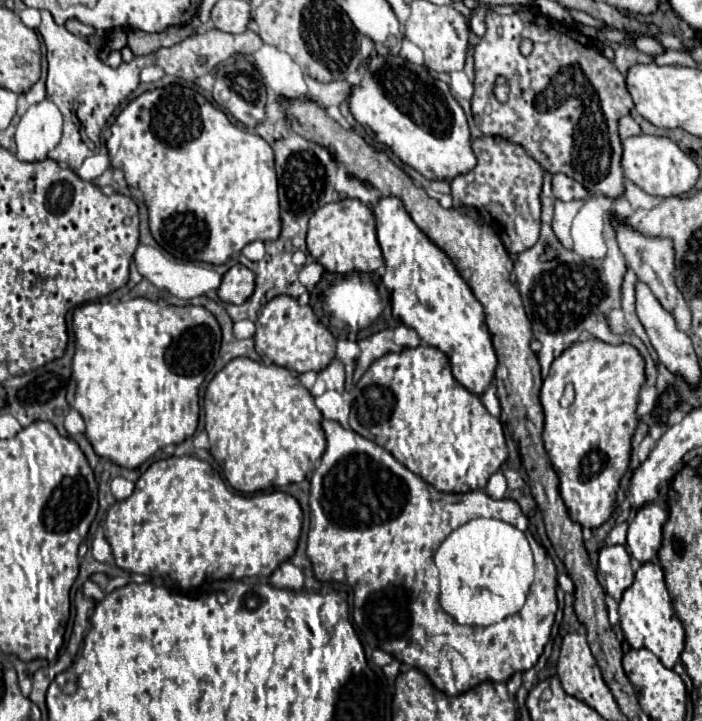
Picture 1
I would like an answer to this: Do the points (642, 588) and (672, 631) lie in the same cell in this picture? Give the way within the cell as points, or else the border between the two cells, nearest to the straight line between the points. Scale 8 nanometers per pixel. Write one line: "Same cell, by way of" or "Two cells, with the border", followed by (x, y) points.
Same cell, by way of (666, 625)

